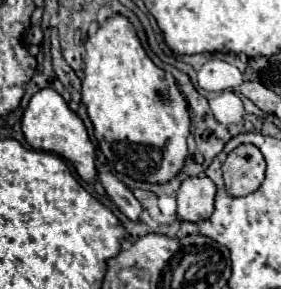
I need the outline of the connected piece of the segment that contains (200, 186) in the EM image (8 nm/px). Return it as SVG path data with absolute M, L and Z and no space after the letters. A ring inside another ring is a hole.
M187 177L177 191L177 215L183 221L205 221L213 213L215 191L209 177Z

